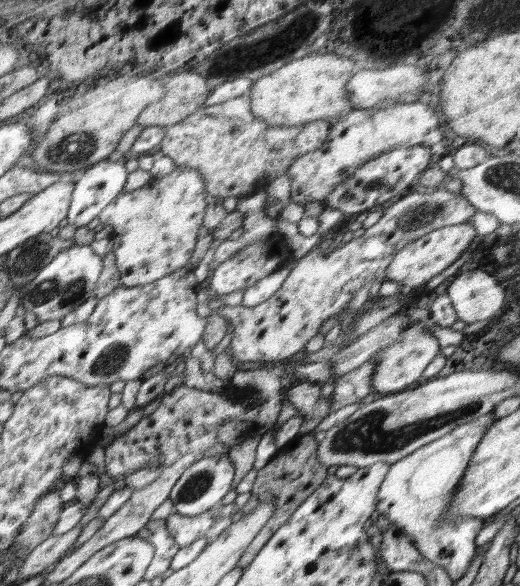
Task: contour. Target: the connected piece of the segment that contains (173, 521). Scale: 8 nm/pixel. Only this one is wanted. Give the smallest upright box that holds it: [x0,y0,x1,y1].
[165,511,214,547]

